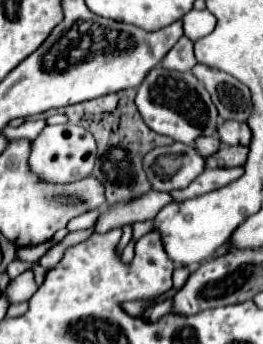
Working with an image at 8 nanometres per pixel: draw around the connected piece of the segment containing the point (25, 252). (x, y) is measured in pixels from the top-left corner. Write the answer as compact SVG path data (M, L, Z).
M49 240L49 242L43 242L43 244L25 246L25 248L19 248L19 250L17 250L17 256L19 256L21 260L25 260L25 262L31 262L31 260L35 262L35 260L39 260L47 250L51 250L55 244L57 244L57 242Z

